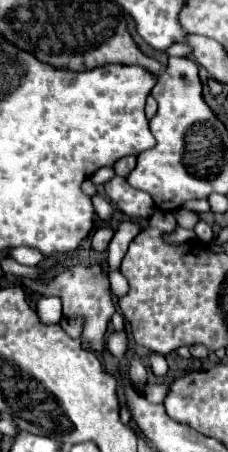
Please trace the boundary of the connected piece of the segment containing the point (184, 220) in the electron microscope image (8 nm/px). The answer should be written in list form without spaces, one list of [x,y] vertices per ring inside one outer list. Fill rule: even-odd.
[[[182,208],[174,212],[174,218],[176,218],[178,226],[188,228],[188,230],[194,230],[194,226],[198,224],[198,216],[194,212],[188,212],[188,210],[182,210]]]

